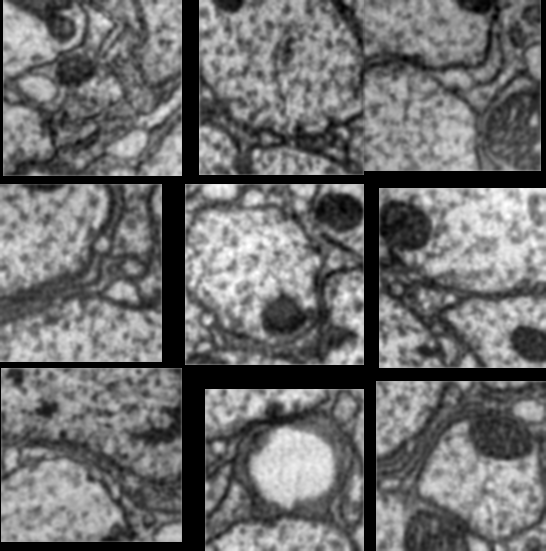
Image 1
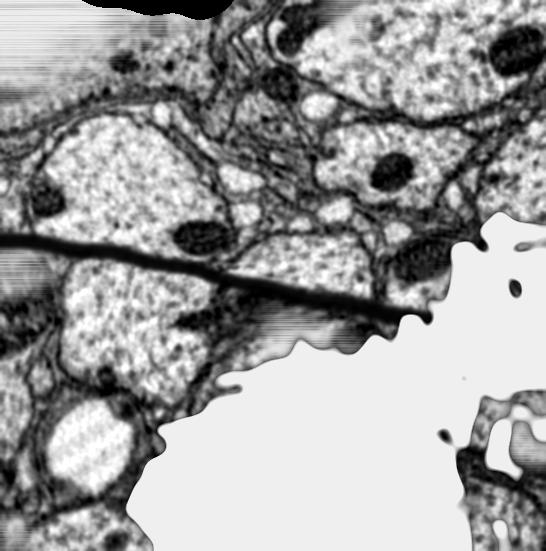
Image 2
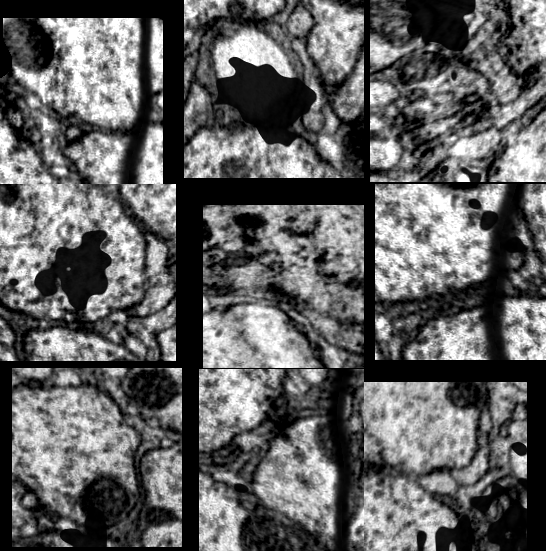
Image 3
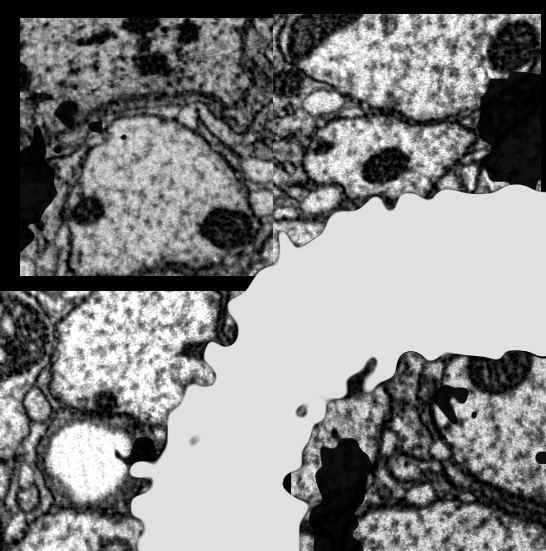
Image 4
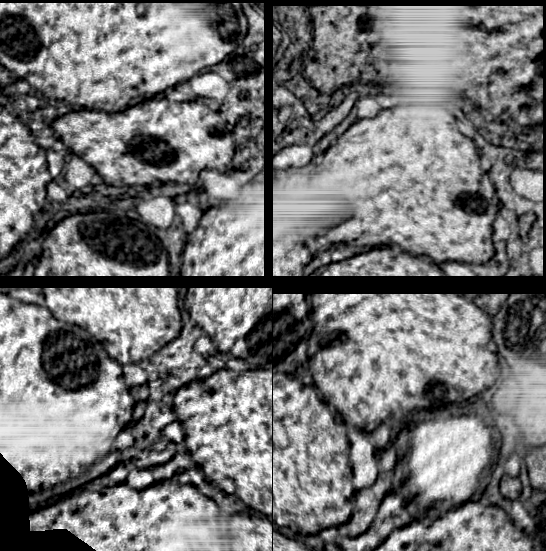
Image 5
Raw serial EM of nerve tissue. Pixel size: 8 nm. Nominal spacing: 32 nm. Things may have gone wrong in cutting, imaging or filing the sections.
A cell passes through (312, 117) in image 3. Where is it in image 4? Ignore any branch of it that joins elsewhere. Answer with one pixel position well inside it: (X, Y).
(29, 498)

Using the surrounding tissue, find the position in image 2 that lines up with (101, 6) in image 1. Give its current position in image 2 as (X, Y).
(251, 18)

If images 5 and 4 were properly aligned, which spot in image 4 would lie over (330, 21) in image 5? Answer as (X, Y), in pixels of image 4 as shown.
(223, 29)

